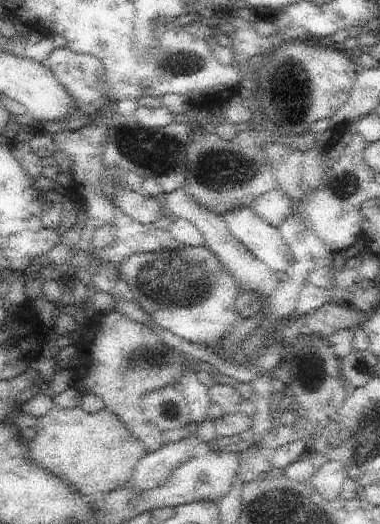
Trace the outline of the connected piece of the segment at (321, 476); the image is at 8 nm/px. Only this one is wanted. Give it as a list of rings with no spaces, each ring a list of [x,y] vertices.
[[[328,459],[311,478],[315,491],[326,499],[333,501],[341,496],[344,481],[348,478],[347,468],[339,460]]]

